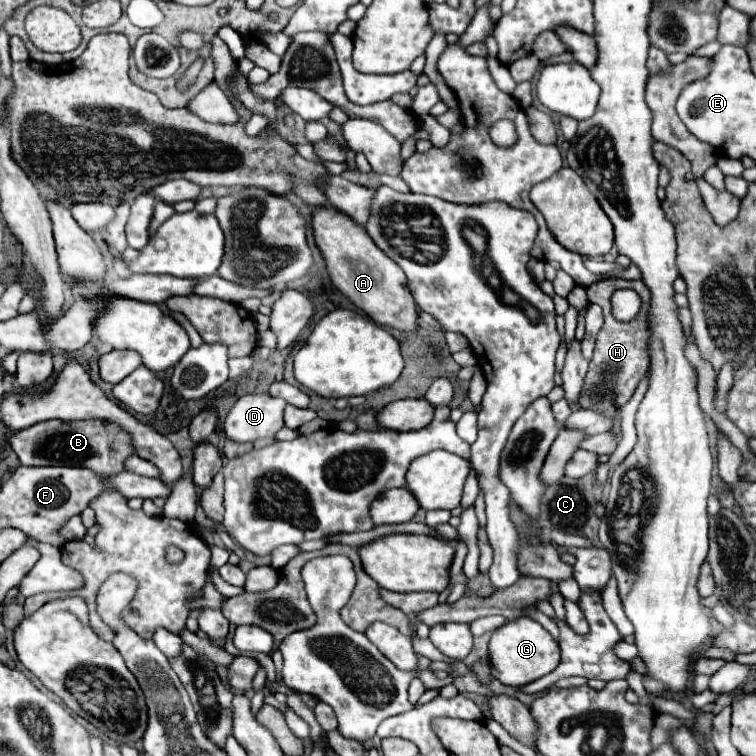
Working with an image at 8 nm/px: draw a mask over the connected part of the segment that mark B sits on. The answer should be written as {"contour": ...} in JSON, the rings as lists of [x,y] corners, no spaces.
{"contour":[[[46,420],[20,430],[10,440],[12,450],[18,450],[22,466],[84,466],[96,474],[118,474],[124,470],[124,460],[134,454],[134,446],[126,432],[106,422],[60,422]]]}

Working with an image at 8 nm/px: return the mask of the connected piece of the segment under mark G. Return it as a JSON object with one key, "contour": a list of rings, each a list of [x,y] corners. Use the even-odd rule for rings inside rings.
{"contour":[[[518,618],[514,622],[506,622],[498,630],[492,632],[490,644],[488,644],[488,654],[490,654],[490,670],[492,678],[500,680],[506,686],[524,686],[530,684],[548,672],[552,672],[558,666],[560,660],[560,648],[552,640],[552,636],[538,624],[536,620],[530,618]]]}

